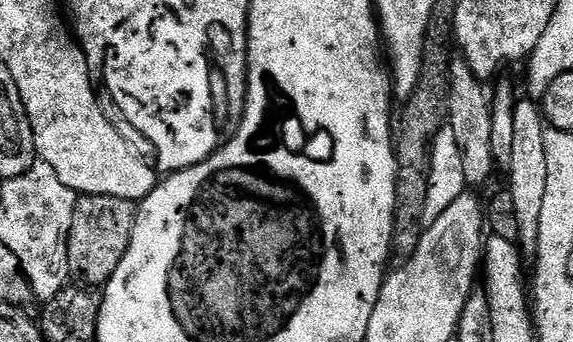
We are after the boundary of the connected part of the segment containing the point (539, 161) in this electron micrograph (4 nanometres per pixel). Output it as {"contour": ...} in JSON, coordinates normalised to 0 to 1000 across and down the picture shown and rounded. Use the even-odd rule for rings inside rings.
{"contour":[[[921,292],[902,295],[895,333],[894,465],[890,491],[883,503],[883,520],[887,520],[883,556],[897,594],[897,620],[902,623],[904,725],[913,751],[932,754],[941,743],[939,670],[946,637],[948,576],[953,573],[955,547],[953,360],[941,307]]]}

